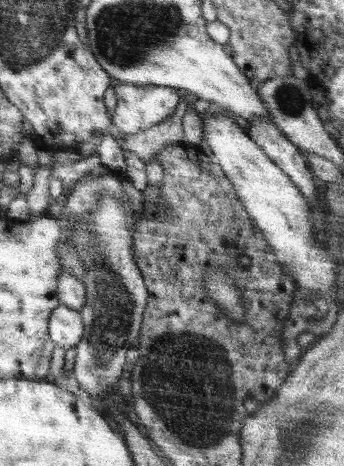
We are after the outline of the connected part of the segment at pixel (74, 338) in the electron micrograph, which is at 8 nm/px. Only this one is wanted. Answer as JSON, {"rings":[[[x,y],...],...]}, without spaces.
{"rings":[[[59,305],[49,319],[49,335],[53,343],[65,350],[74,347],[83,334],[83,319],[78,310]]]}

